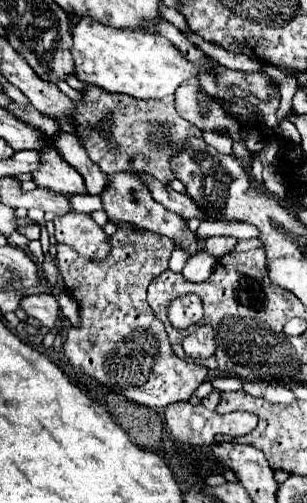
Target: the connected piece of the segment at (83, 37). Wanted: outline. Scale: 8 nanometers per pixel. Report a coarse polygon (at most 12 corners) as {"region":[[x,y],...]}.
{"region":[[73,25],[85,85],[161,99],[199,67],[165,37]]}

